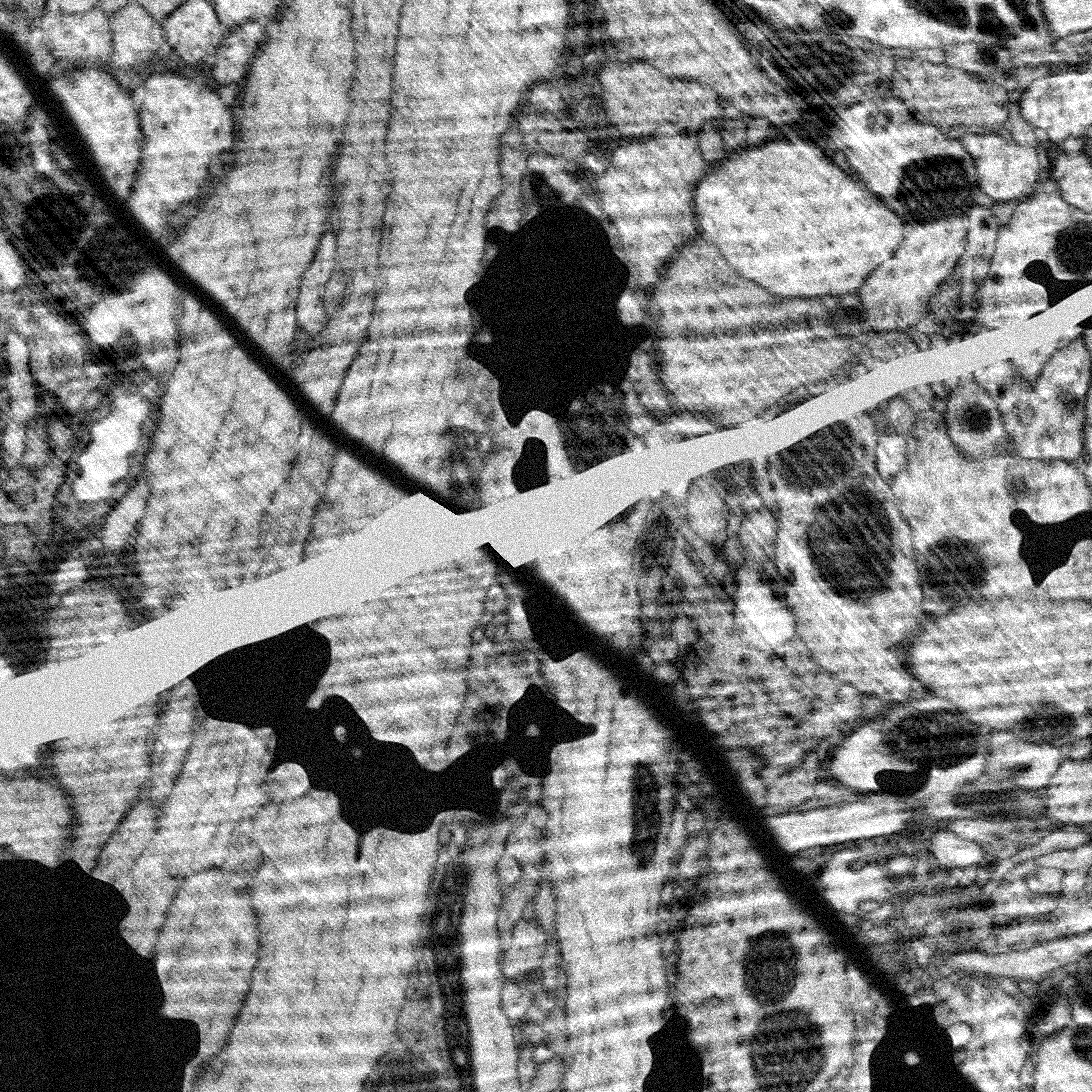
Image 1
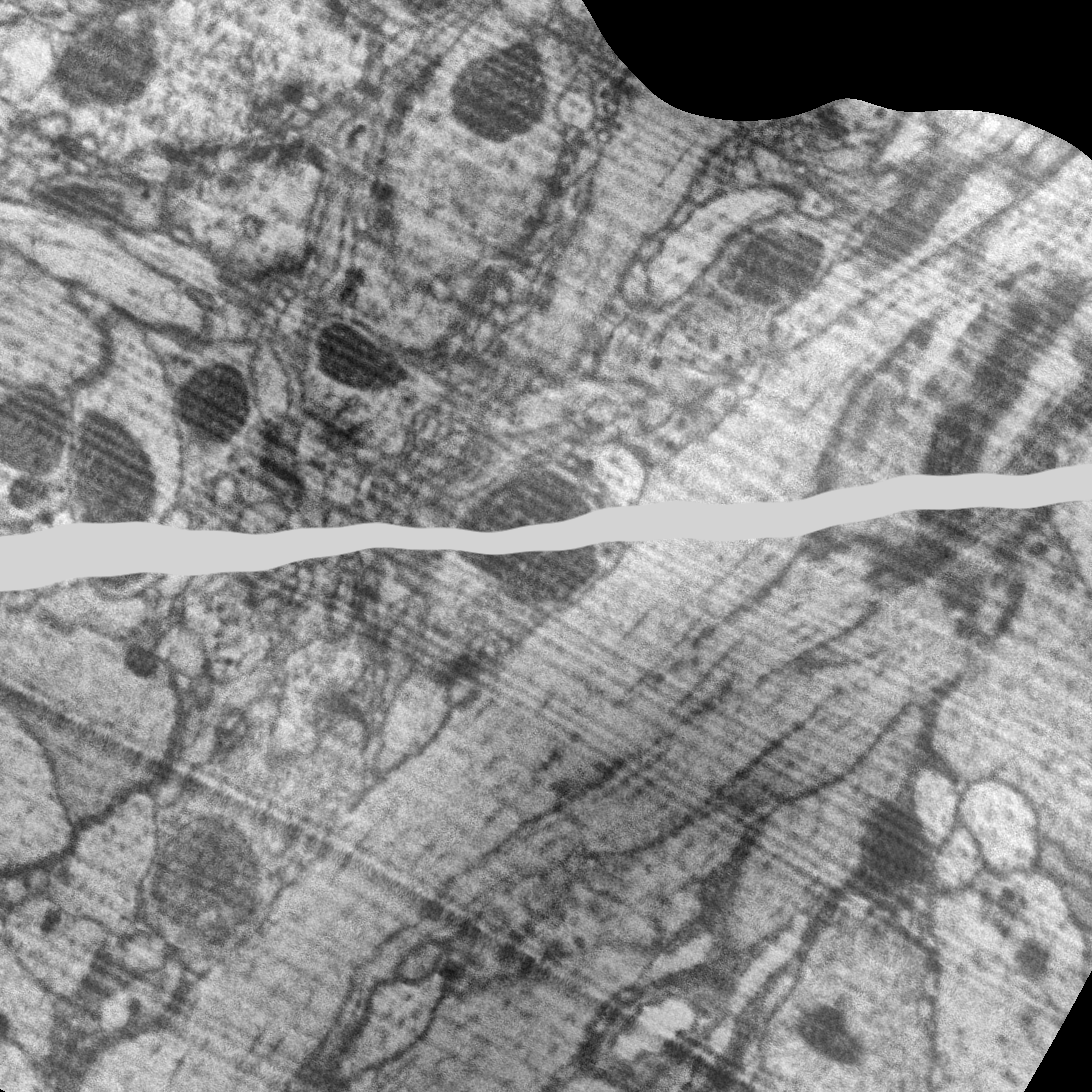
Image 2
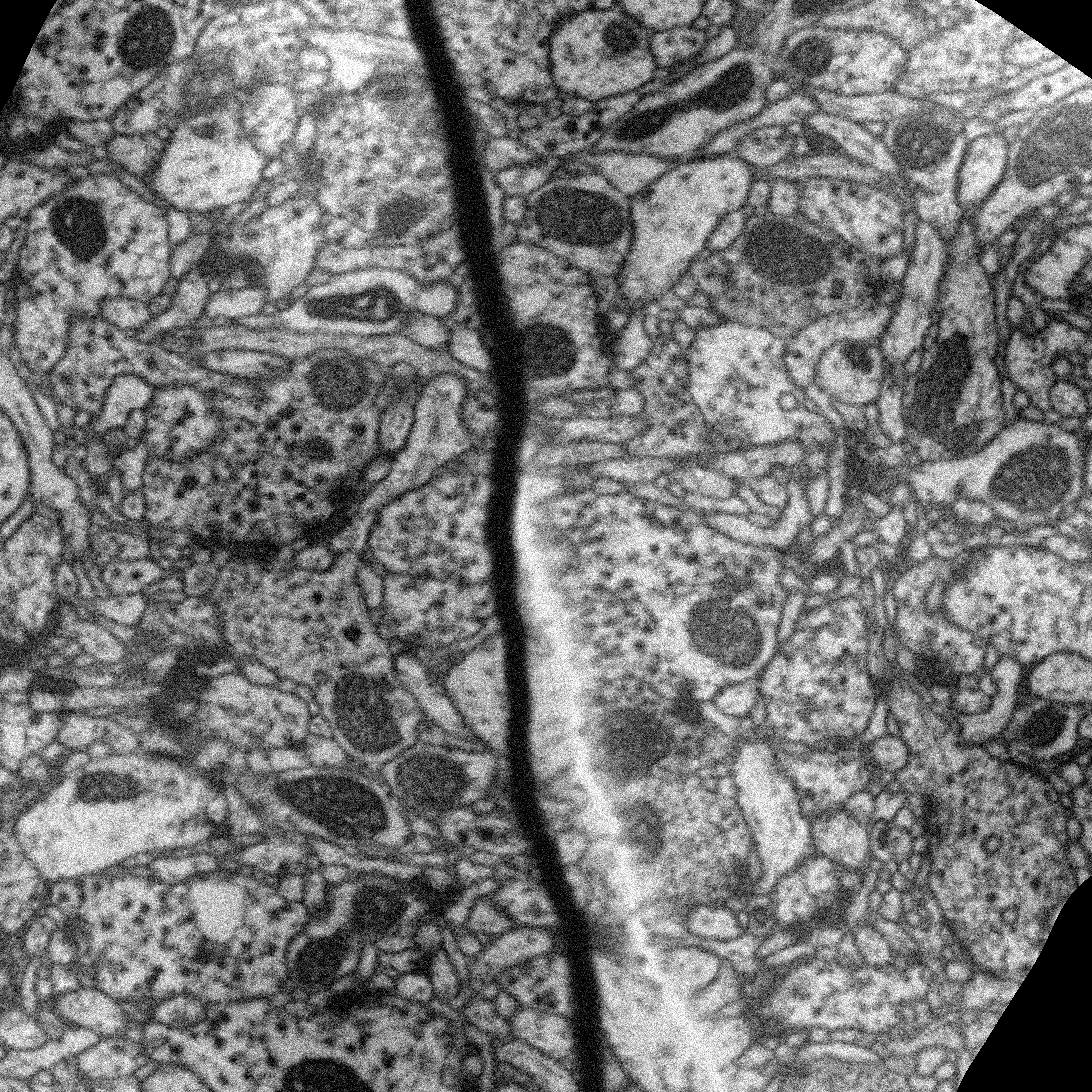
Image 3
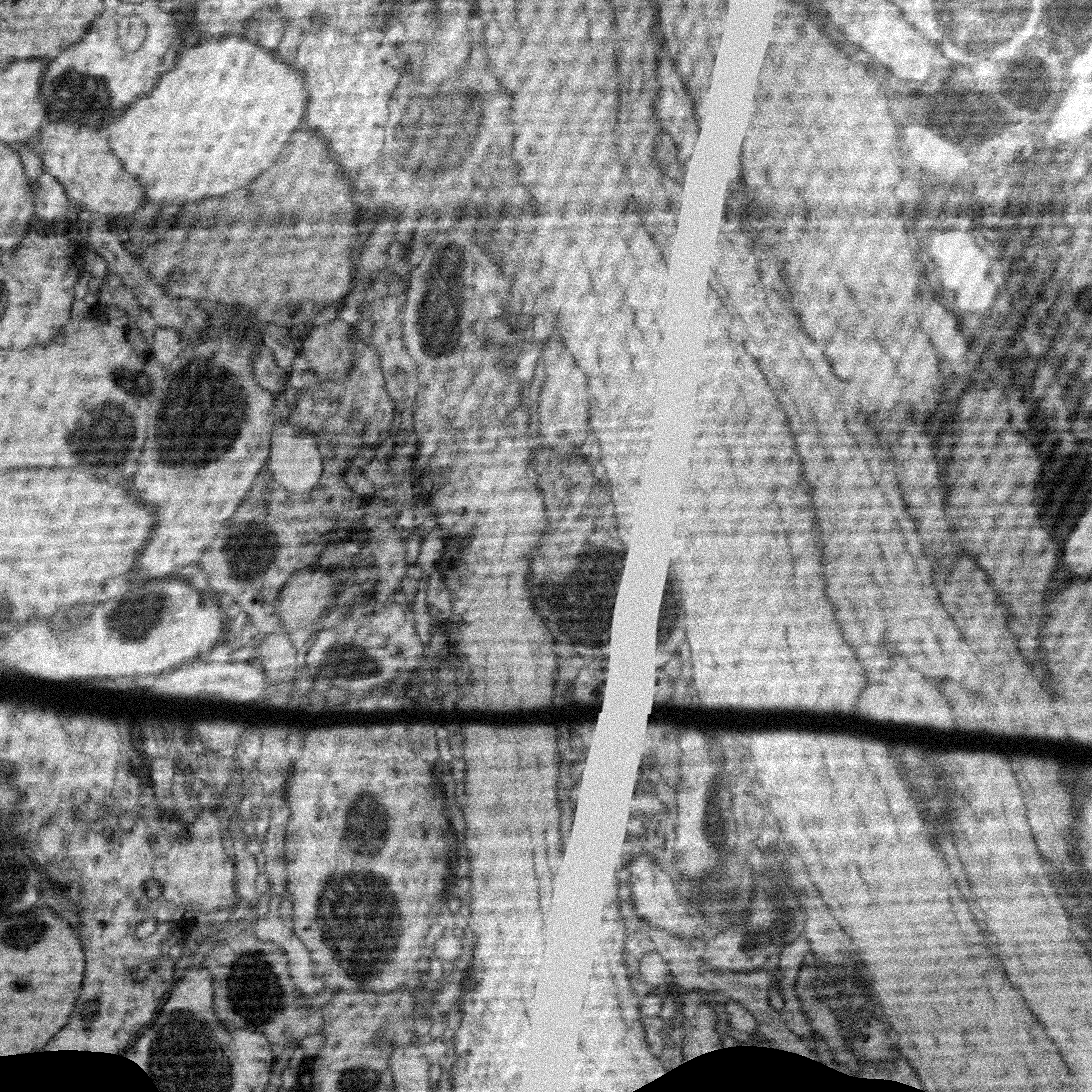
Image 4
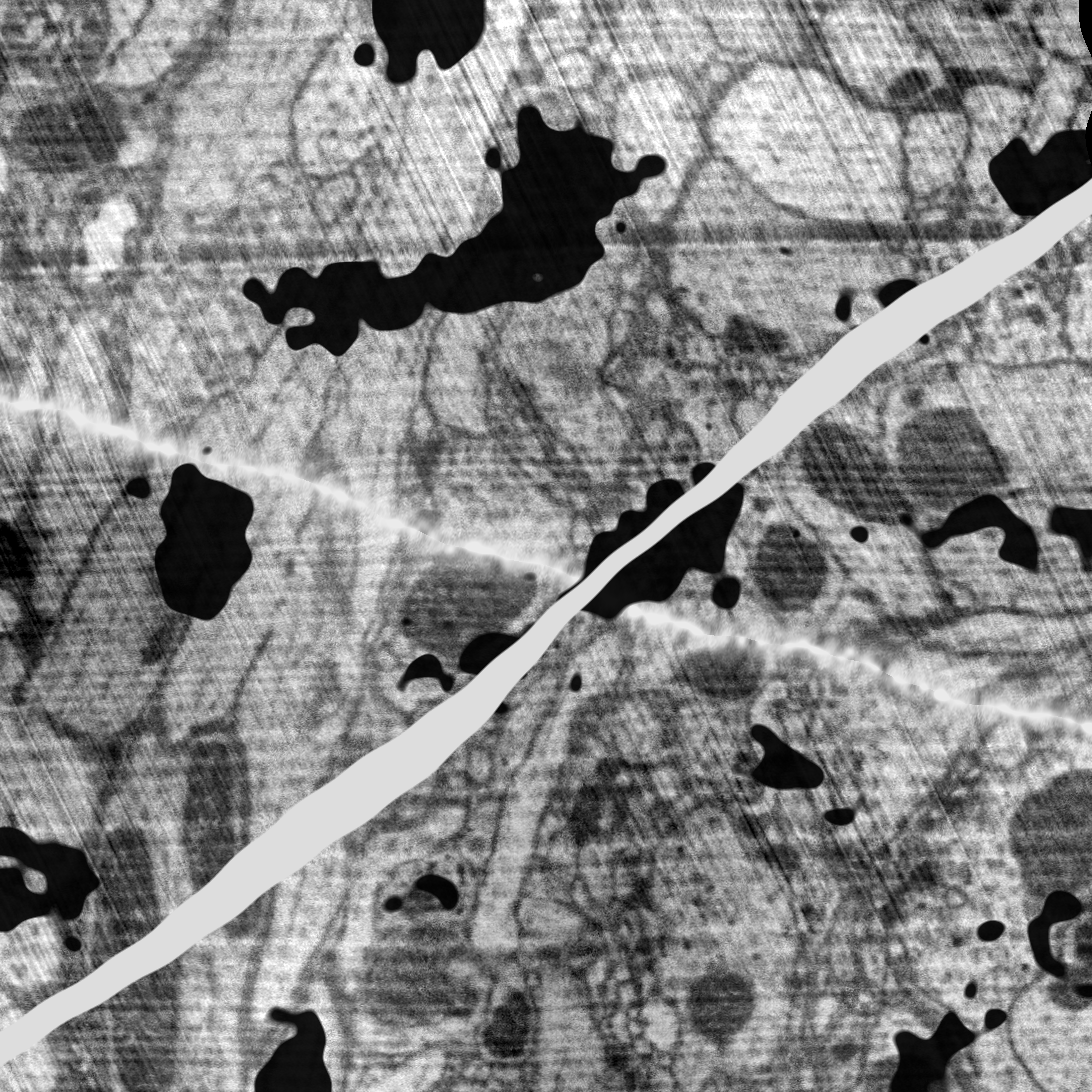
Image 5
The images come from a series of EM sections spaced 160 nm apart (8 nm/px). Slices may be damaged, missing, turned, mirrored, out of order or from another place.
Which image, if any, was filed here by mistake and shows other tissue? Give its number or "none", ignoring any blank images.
3

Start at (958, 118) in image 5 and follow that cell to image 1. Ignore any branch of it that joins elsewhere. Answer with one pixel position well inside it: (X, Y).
(897, 297)

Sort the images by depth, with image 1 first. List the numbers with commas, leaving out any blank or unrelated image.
1, 4, 2, 5

